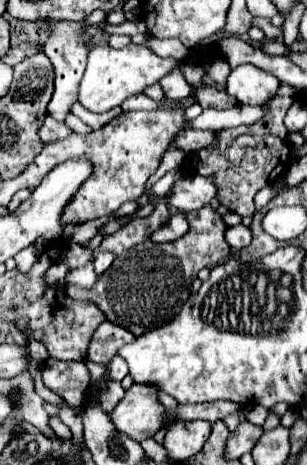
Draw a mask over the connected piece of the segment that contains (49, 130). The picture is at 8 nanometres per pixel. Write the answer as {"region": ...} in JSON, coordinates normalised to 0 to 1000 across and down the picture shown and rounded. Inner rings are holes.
{"region":[[[156,247],[150,260],[143,260],[143,269],[130,273],[124,290],[130,290],[137,308],[156,312],[156,308],[176,308],[176,303],[195,303],[195,299],[235,290],[235,282],[215,273],[215,265],[195,265],[195,260],[182,260],[182,256],[169,256],[169,252]]]}

